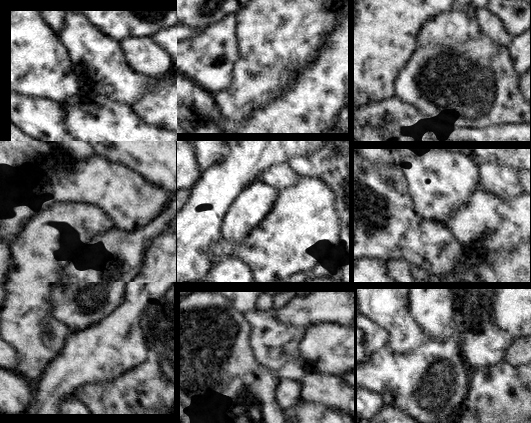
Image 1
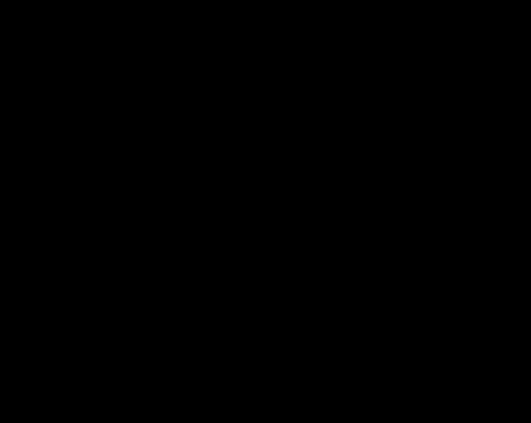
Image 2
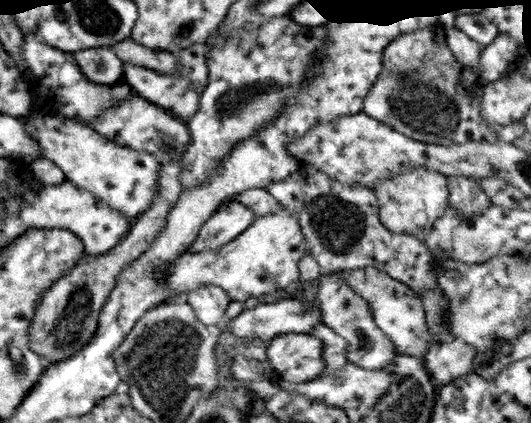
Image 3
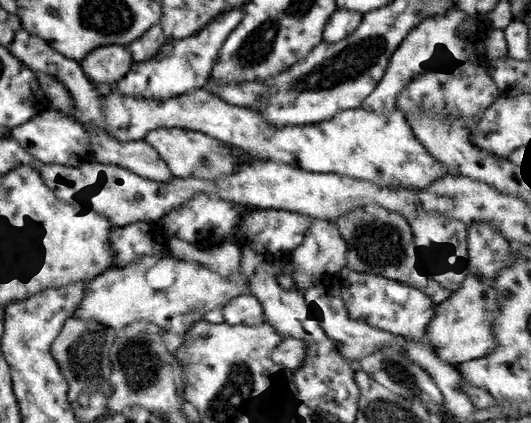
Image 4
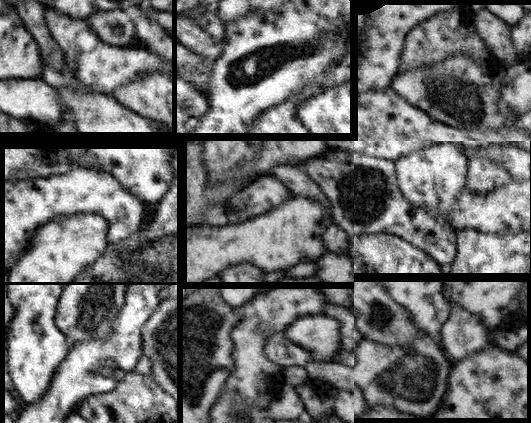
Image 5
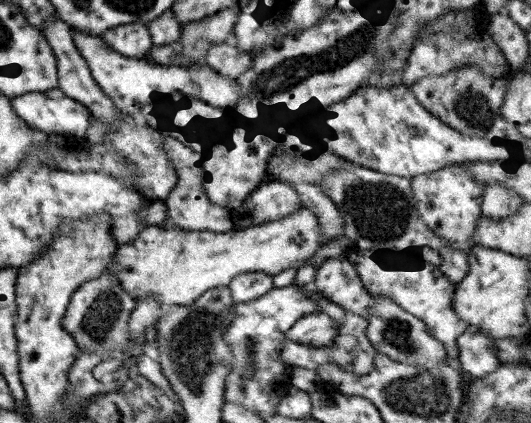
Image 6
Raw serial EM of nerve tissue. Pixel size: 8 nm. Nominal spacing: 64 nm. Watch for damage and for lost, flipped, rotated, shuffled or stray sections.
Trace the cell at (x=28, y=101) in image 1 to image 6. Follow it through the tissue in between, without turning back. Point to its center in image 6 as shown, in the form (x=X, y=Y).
(x=51, y=112)

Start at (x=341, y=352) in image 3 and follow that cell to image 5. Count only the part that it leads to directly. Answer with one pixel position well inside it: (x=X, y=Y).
(x=353, y=348)

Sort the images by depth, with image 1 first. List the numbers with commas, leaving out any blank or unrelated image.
1, 3, 5, 6, 4

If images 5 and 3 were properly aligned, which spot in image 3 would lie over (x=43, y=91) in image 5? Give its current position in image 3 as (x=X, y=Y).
(x=27, y=127)

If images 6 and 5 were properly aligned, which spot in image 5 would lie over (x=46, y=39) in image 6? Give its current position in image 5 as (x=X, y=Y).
(x=25, y=26)

